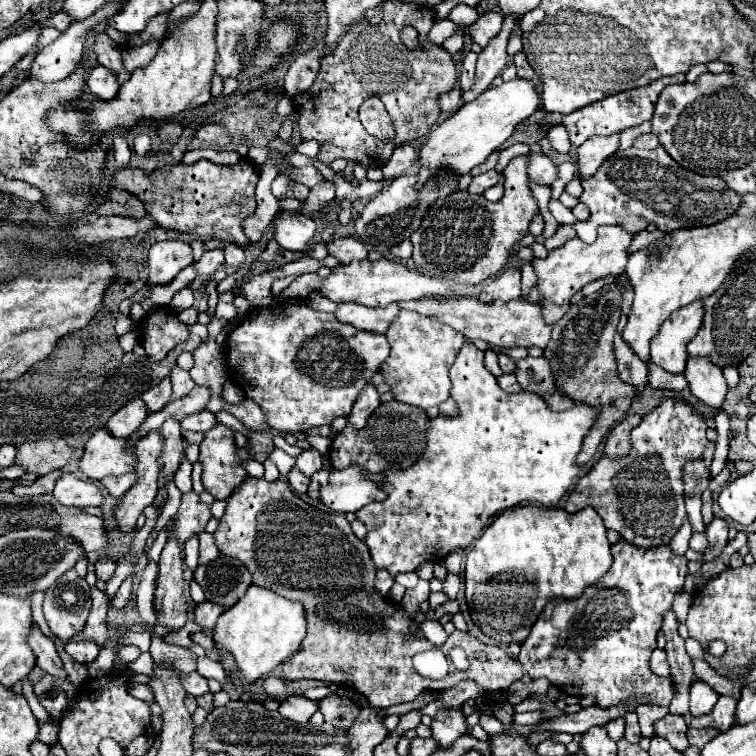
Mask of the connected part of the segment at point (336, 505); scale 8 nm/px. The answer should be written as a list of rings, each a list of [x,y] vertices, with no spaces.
[[[361,468],[331,470],[329,484],[319,488],[319,502],[331,512],[357,512],[359,508],[385,500],[385,492],[361,474]]]

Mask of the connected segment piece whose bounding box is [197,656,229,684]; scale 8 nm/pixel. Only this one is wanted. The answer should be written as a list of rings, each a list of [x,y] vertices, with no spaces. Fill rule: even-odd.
[[[199,656],[199,658],[197,658],[197,672],[199,672],[201,676],[205,676],[207,680],[209,680],[209,678],[215,678],[215,680],[219,680],[219,682],[223,682],[223,684],[229,682],[229,680],[225,678],[225,670],[223,670],[221,662],[209,660],[207,656]]]

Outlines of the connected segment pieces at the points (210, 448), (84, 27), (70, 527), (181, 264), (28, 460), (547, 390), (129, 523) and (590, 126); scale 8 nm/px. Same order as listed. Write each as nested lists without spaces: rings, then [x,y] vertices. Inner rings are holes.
[[[213,426],[205,432],[199,460],[203,462],[203,486],[215,500],[227,500],[247,478],[235,450],[235,432],[231,428]]]
[[[121,2],[107,4],[105,8],[97,10],[93,16],[75,22],[69,30],[61,32],[61,36],[55,42],[51,42],[43,50],[39,50],[31,62],[29,78],[39,80],[39,82],[65,80],[81,62],[85,42],[87,42],[89,34],[93,32],[95,24],[109,20],[117,12],[119,4]]]
[[[77,514],[77,516],[65,516],[55,532],[73,538],[85,552],[105,550],[107,548],[107,536],[103,520],[89,514]]]
[[[165,240],[151,246],[148,255],[148,285],[166,285],[183,268],[195,262],[193,250],[182,241]],[[175,266],[175,268],[173,268]]]
[[[63,438],[23,442],[17,446],[15,466],[21,466],[27,474],[41,478],[53,470],[63,468],[71,460],[71,454],[73,450],[65,444]]]
[[[527,356],[525,360],[519,360],[515,376],[523,390],[535,392],[545,398],[553,412],[569,410],[573,406],[569,404],[569,400],[561,400],[561,396],[557,396],[557,388],[553,388],[553,376],[549,372],[549,362],[545,358]]]
[[[151,432],[149,436],[145,436],[145,440],[137,442],[137,446],[135,446],[137,482],[123,494],[121,502],[113,510],[117,528],[123,534],[137,530],[137,526],[135,526],[137,518],[143,514],[143,510],[147,506],[153,504],[153,500],[157,496],[157,476],[161,472],[161,466],[157,460],[159,454],[161,454],[159,432]]]
[[[677,74],[677,76],[665,76],[645,88],[635,88],[635,90],[629,90],[629,92],[621,92],[621,94],[615,94],[615,96],[607,96],[599,102],[593,102],[593,104],[587,104],[571,114],[565,114],[561,124],[567,128],[569,132],[569,140],[571,140],[571,146],[581,146],[585,140],[589,140],[591,136],[611,136],[611,134],[617,134],[617,132],[623,132],[631,126],[637,126],[637,124],[643,124],[645,120],[651,120],[651,114],[653,114],[653,108],[655,108],[655,102],[661,94],[661,90],[669,84],[683,84],[685,76]]]

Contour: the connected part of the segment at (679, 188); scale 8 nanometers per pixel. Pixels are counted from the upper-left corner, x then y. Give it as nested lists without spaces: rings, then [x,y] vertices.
[[[631,146],[623,152],[615,152],[593,178],[583,180],[581,184],[581,202],[589,206],[591,216],[589,220],[577,221],[573,228],[583,242],[593,242],[599,226],[615,224],[637,234],[653,222],[657,230],[673,232],[677,228],[717,224],[735,216],[741,208],[741,196],[721,178],[699,176],[697,172],[679,166],[661,146],[655,150],[637,150]]]

